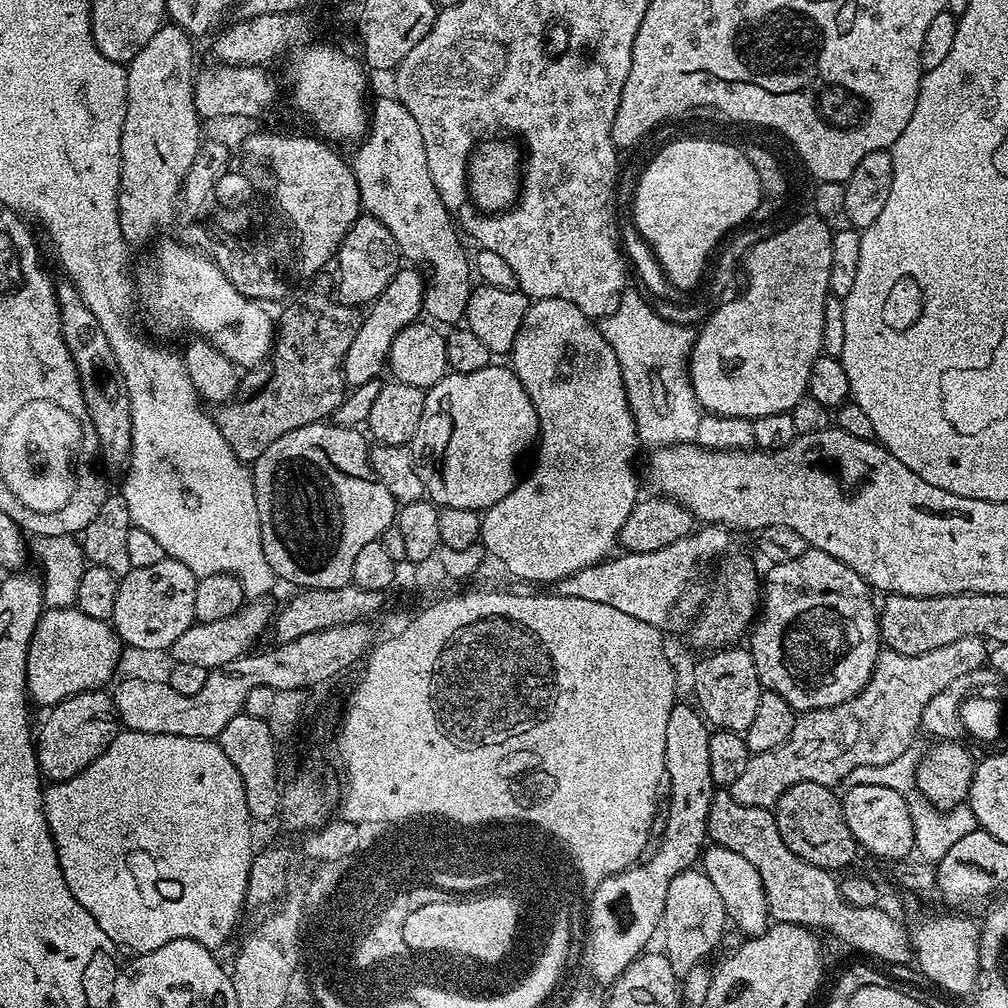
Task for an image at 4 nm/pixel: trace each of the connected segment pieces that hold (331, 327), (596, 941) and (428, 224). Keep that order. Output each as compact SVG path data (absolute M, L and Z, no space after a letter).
M304 296L297 304L290 305L278 316L278 327L275 329L274 343L270 348L272 373L269 374L268 381L253 396L248 396L245 400L237 399L215 409L214 419L218 430L222 430L222 438L226 438L230 450L234 450L239 460L256 460L258 454L262 454L262 450L266 450L270 442L278 442L282 434L290 434L290 430L298 430L307 424L327 421L335 417L338 406L342 406L346 395L346 350L350 350L350 342L354 342L354 334L358 334L362 316L355 307L342 304L339 299L329 296Z
M678 702L672 708L666 726L664 759L666 792L668 788L668 829L664 832L664 841L652 857L649 855L643 862L608 876L600 890L587 901L588 968L603 986L611 986L626 966L651 945L648 943L652 935L656 936L661 927L670 880L679 872L691 869L701 859L702 849L709 839L707 816L714 793L710 778L710 736L707 721L695 707Z
M380 100L373 108L371 105L366 135L355 148L356 153L350 156L350 163L354 178L358 182L361 209L367 215L378 218L378 222L382 222L382 226L390 230L390 235L405 261L416 266L428 263L432 267L432 273L427 273L424 290L424 312L427 319L440 326L459 325L464 320L466 302L474 287L474 268L470 263L470 256L464 253L465 241L454 223L453 213L449 212L442 198L438 198L438 190L434 190L430 170L426 167L426 146L422 146L422 133L418 131L418 122L414 122L410 110L406 110L400 100Z

